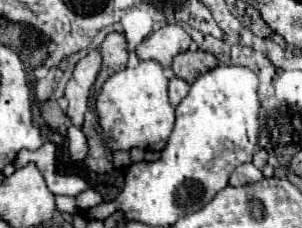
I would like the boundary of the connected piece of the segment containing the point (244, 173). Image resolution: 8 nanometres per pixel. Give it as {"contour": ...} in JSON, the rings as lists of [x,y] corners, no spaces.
{"contour":[[[241,164],[233,170],[231,178],[229,178],[229,184],[231,186],[245,186],[245,184],[253,184],[253,182],[259,182],[263,178],[261,170],[255,168],[253,164]]]}

